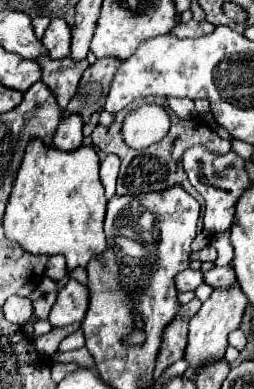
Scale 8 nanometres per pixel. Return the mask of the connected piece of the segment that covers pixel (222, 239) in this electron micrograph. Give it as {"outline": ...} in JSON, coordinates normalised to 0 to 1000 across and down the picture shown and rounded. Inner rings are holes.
{"outline":[[[890,591],[839,609],[831,630],[846,635],[858,650],[854,666],[843,671],[850,684],[886,684],[909,676],[921,658],[921,643],[906,627],[906,591]]]}

